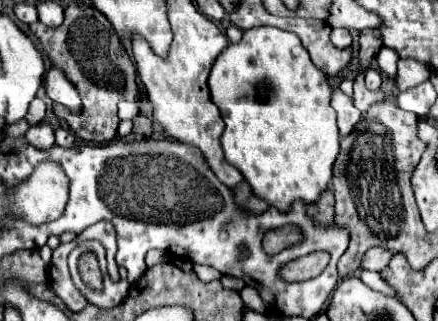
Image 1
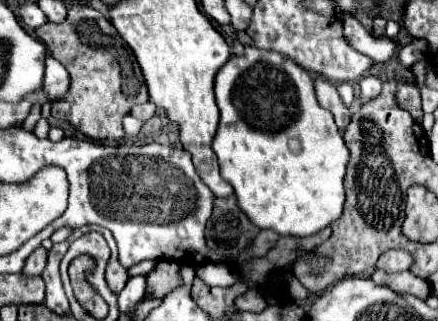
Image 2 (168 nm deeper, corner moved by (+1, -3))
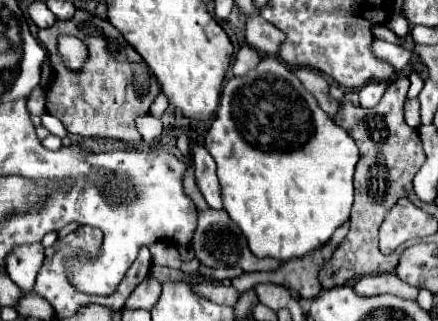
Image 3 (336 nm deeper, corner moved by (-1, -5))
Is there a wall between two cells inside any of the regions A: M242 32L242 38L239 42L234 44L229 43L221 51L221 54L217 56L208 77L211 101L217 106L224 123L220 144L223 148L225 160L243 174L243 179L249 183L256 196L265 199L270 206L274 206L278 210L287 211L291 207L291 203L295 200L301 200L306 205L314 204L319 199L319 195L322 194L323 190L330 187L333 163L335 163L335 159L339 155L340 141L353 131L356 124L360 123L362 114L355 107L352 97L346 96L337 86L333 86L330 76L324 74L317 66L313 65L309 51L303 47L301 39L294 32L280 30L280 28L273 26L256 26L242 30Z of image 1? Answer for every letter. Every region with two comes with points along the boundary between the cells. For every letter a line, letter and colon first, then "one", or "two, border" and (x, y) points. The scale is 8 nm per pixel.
A: two, border (333, 86), (329, 103), (335, 113), (338, 133), (342, 137)

